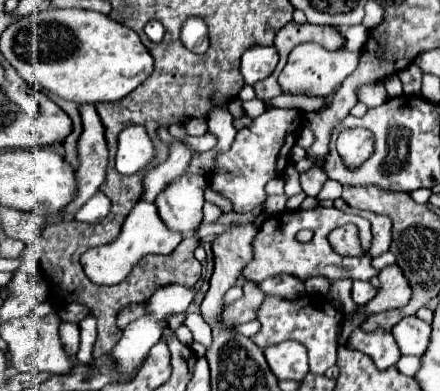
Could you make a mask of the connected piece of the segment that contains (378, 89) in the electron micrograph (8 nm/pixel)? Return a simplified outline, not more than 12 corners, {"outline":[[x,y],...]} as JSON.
{"outline":[[372,82],[356,90],[360,102],[374,108],[388,100],[384,84]]}

